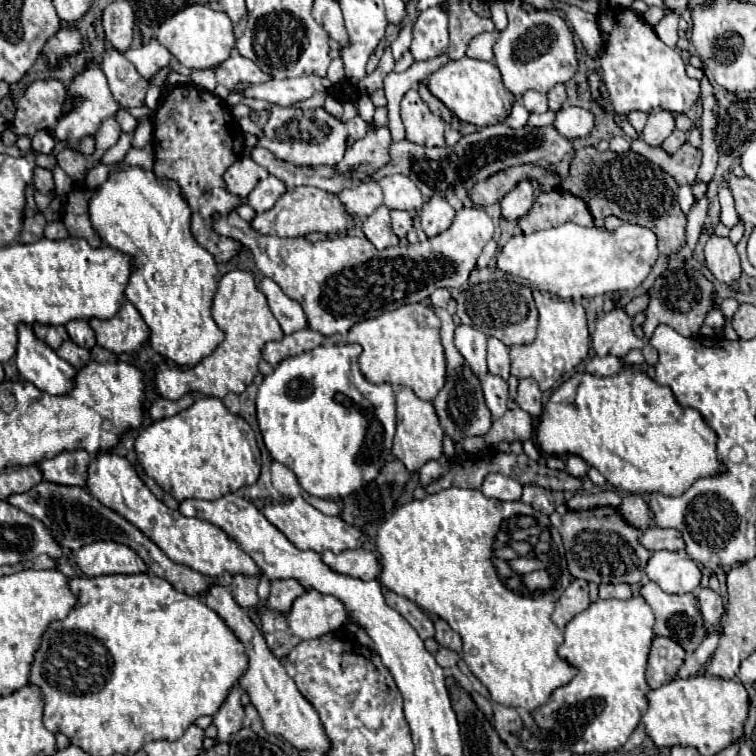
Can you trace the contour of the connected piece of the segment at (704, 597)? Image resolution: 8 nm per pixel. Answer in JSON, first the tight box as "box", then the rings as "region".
{"box":[696,587,724,635],"region":[[[702,587],[696,589],[696,599],[700,603],[700,611],[702,611],[702,617],[704,617],[706,635],[710,635],[720,625],[720,619],[724,615],[724,601],[712,589],[702,589]]]}

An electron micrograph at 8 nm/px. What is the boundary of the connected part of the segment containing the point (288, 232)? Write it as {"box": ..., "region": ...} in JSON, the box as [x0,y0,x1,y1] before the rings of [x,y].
{"box":[250,187,354,237],"region":[[[296,187],[290,189],[280,197],[280,201],[266,213],[256,215],[250,223],[256,231],[264,235],[278,235],[278,237],[302,237],[306,233],[340,233],[354,227],[354,219],[344,215],[344,209],[334,193],[320,191],[316,187]]]}

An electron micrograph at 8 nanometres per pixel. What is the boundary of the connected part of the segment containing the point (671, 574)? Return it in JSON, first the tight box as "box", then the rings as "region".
{"box":[646,551,702,593],"region":[[[654,551],[648,559],[646,575],[666,593],[692,593],[702,581],[700,567],[686,551]]]}

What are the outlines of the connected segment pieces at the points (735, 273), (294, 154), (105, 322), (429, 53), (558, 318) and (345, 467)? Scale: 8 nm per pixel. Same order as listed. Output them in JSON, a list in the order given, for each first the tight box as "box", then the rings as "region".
[{"box":[704,235,742,285],"region":[[[710,235],[704,247],[704,255],[706,255],[706,267],[712,271],[712,275],[718,281],[732,285],[740,279],[742,275],[740,257],[738,257],[736,245],[732,245],[730,239]]]},{"box":[246,105,368,165],"region":[[[274,105],[270,111],[270,119],[264,127],[264,137],[258,139],[254,135],[246,135],[246,145],[256,147],[262,145],[270,149],[278,159],[290,161],[294,165],[336,165],[346,151],[346,139],[354,137],[360,139],[366,133],[368,123],[360,117],[354,117],[350,121],[336,119],[324,109],[300,109],[300,107],[280,107]]]},{"box":[88,301,150,353],"region":[[[124,301],[120,311],[112,319],[90,319],[88,323],[90,323],[90,327],[96,333],[98,345],[108,349],[108,351],[112,351],[112,353],[132,353],[150,337],[148,325],[144,323],[144,319],[140,317],[138,309],[130,301]]]},{"box":[410,1,448,61],"region":[[[440,1],[438,5],[420,13],[412,29],[412,47],[410,53],[414,61],[426,61],[448,47],[448,3]]]},{"box":[510,289,590,391],"region":[[[538,289],[532,291],[538,307],[538,337],[532,345],[514,345],[510,347],[512,375],[518,379],[534,379],[540,391],[550,391],[564,373],[574,371],[590,351],[590,333],[586,321],[586,309],[574,301],[562,301]]]},{"box":[258,343,396,499],"region":[[[356,343],[320,345],[308,353],[288,357],[278,363],[258,387],[258,425],[266,449],[274,461],[290,467],[302,489],[314,497],[340,499],[350,495],[378,475],[392,449],[396,429],[394,389],[390,383],[374,385],[364,379],[358,369],[360,353],[362,347]]]}]

